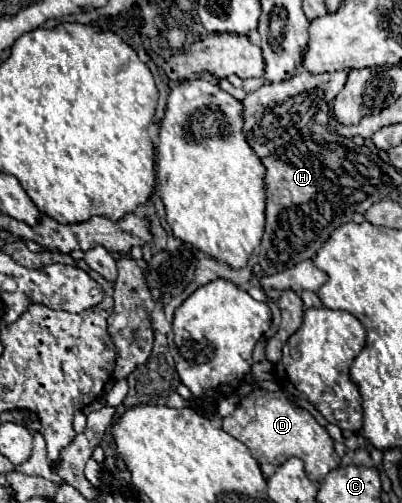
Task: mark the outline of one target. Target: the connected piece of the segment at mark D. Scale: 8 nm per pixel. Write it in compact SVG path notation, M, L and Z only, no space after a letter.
M253 390L249 396L241 398L233 414L223 418L221 428L241 440L259 464L281 466L287 458L297 456L303 460L311 482L317 484L321 484L323 478L341 464L341 458L333 446L333 438L327 434L327 430L307 410L293 406L283 390Z

